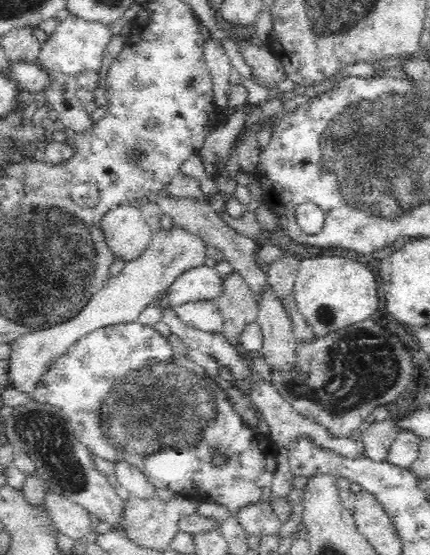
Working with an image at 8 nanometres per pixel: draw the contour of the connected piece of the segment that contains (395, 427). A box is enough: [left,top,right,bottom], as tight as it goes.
[362,417,402,461]

